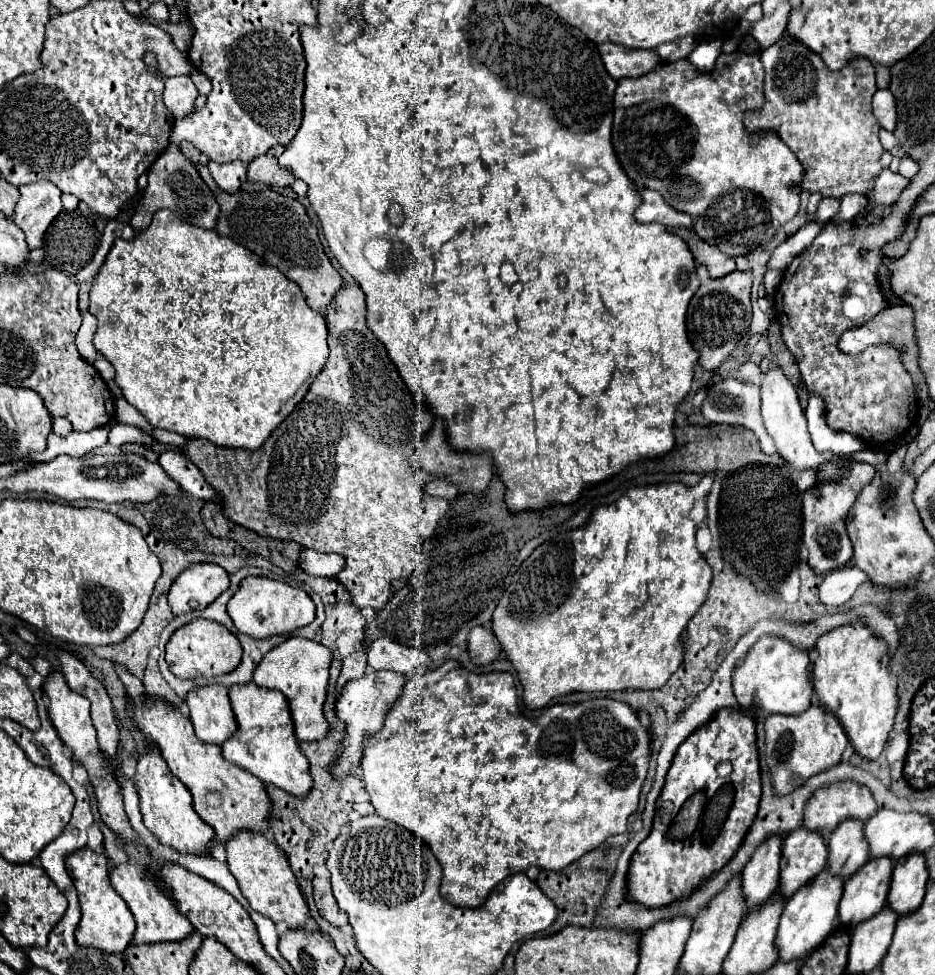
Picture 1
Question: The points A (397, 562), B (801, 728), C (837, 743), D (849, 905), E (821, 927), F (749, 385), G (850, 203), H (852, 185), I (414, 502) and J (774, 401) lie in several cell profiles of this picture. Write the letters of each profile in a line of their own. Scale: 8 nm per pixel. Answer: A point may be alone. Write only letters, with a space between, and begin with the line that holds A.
A I
B C
D
E
F
G
H
J

